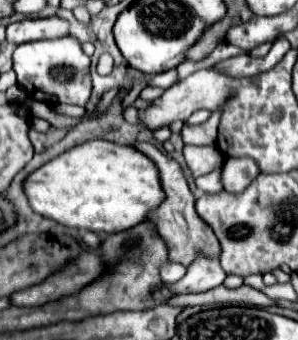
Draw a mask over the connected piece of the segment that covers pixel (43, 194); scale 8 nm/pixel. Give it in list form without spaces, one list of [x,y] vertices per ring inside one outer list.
[[[89,139],[53,157],[51,161],[35,169],[31,175],[27,175],[27,179],[23,181],[23,191],[35,213],[53,219],[65,227],[85,229],[95,233],[117,233],[129,229],[145,221],[147,213],[163,201],[159,173],[157,167],[151,163],[151,159],[129,145],[117,145],[107,139]]]

